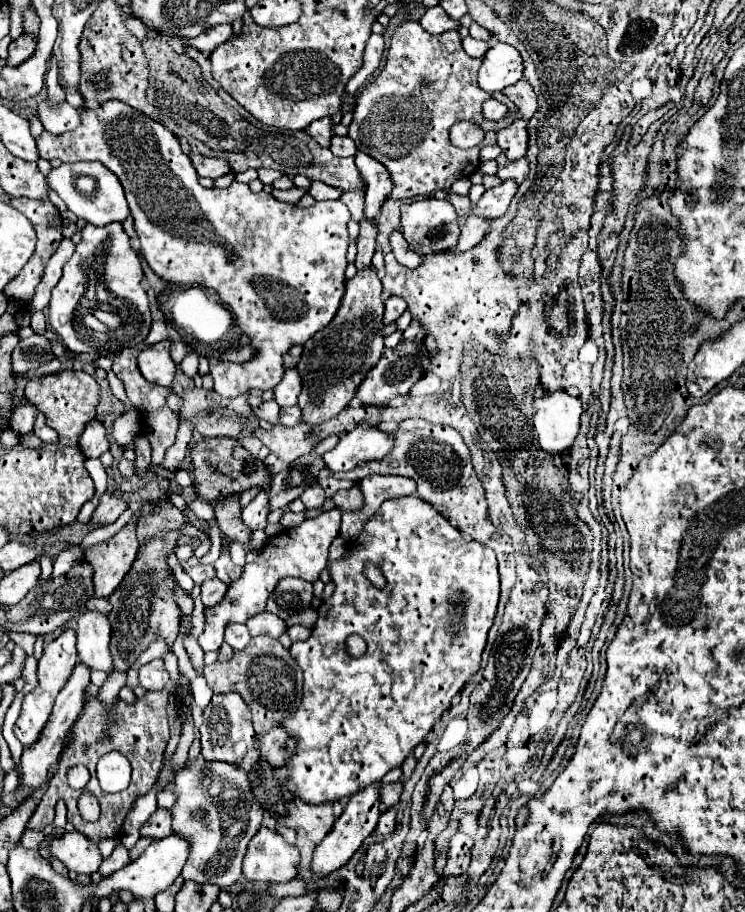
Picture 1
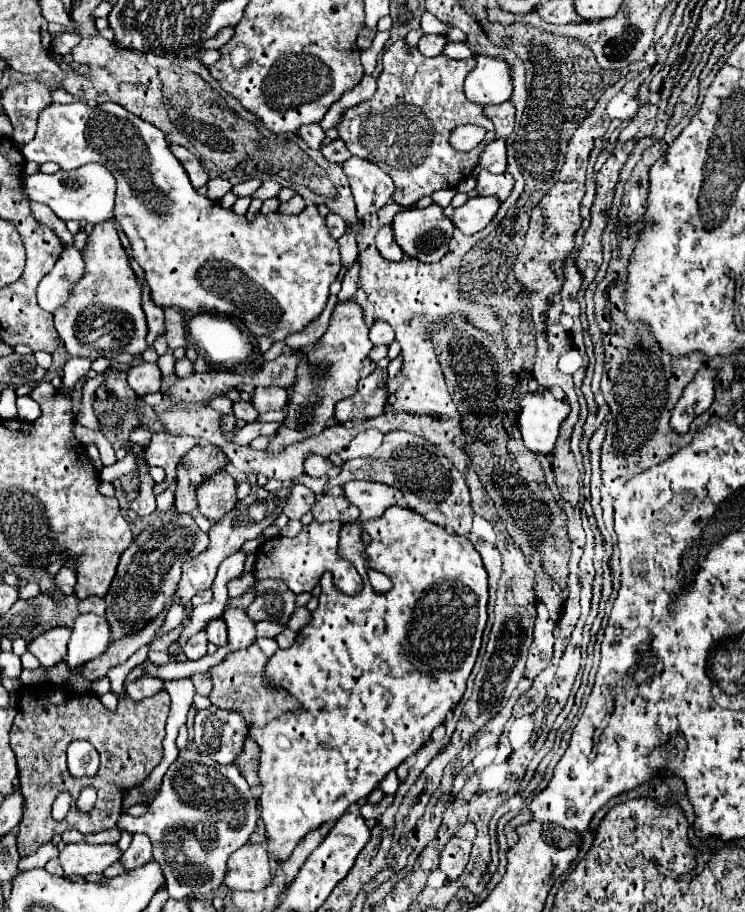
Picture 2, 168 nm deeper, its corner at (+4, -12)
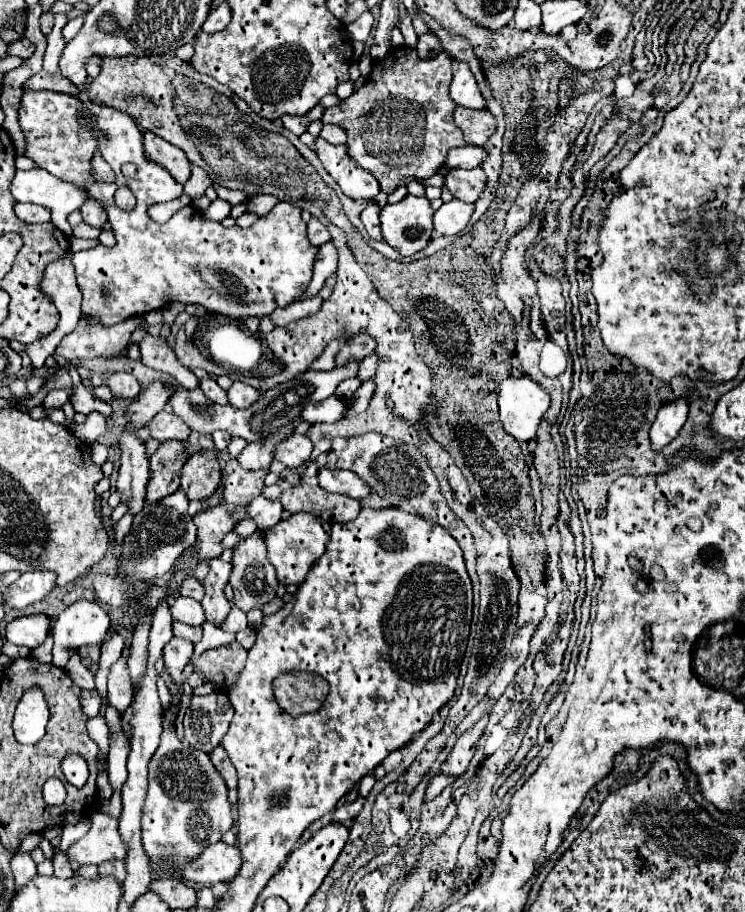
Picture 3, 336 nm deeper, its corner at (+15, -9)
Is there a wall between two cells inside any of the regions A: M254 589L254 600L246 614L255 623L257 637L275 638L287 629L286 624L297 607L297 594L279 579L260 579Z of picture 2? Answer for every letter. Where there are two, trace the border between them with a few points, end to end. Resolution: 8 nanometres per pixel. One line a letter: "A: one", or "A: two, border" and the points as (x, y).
A: two, border (255, 623), (258, 620), (269, 620), (285, 625)

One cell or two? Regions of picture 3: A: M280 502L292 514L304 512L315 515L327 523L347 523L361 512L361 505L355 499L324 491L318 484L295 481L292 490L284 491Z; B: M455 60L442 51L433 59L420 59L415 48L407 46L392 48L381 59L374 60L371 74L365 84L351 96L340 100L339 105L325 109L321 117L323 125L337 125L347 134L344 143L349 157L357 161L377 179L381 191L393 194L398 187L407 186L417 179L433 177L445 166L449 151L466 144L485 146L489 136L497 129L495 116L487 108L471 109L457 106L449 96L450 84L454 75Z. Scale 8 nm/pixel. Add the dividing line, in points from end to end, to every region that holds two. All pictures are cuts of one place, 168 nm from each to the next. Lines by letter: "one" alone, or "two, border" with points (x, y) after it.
A: one
B: two, border (457, 106), (454, 109), (452, 119), (462, 131), (466, 143)

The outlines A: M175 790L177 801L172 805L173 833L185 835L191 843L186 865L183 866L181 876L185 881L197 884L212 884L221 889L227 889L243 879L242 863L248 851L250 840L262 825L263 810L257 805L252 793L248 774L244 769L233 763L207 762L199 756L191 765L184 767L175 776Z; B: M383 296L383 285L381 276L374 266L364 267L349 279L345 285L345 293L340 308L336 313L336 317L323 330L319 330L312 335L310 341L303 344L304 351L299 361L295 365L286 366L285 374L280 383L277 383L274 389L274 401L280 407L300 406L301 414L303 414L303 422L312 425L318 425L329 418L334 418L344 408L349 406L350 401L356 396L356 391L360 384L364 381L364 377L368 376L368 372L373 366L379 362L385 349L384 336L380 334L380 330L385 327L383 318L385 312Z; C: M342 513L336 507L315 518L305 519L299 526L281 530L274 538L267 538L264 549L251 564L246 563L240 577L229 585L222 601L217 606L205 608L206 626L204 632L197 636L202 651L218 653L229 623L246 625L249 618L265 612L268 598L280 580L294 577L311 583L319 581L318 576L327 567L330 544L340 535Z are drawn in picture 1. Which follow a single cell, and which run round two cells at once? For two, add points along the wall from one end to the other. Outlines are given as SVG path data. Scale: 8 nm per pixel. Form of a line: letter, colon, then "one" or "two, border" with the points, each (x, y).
A: one
B: two, border (295, 364), (302, 382), (297, 402)
C: one

